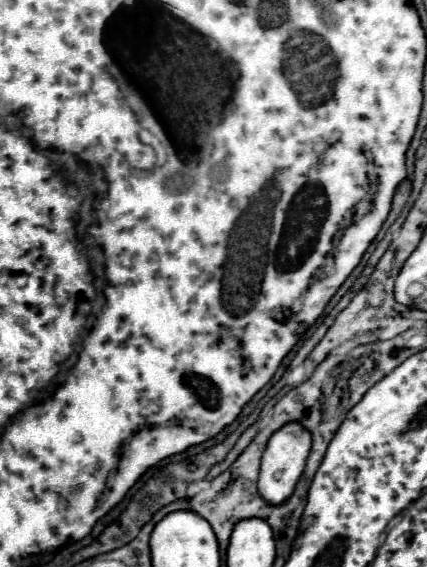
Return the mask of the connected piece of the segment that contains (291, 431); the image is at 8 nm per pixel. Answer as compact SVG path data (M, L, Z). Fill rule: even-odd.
M285 424L269 438L261 458L261 474L259 474L259 494L267 504L271 506L283 504L293 494L295 484L303 474L309 450L311 450L311 434L301 424Z

